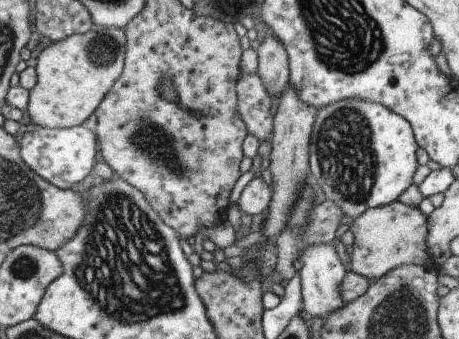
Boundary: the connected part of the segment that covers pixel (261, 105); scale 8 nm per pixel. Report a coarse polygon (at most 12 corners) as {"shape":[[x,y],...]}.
{"shape":[[241,74],[236,109],[246,132],[270,140],[273,107],[260,78]]}

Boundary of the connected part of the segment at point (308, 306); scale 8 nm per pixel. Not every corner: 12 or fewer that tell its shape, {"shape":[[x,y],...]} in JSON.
{"shape":[[333,243],[298,256],[300,299],[323,322],[343,305]]}

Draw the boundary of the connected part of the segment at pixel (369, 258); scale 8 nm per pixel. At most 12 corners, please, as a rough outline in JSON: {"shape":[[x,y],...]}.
{"shape":[[395,200],[346,229],[351,270],[370,281],[399,265],[433,268],[426,217]]}

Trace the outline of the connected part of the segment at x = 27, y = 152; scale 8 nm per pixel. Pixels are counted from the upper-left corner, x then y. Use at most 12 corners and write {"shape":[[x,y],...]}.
{"shape":[[79,125],[24,133],[22,161],[60,189],[98,159]]}

